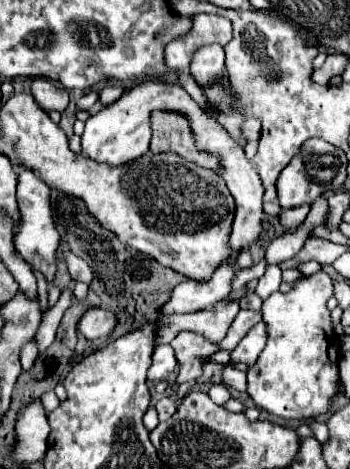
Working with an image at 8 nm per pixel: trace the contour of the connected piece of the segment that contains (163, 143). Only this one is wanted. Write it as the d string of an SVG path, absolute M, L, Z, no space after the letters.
M153 111L151 113L151 153L171 151L187 161L193 161L207 169L219 169L219 161L211 153L203 153L195 147L189 123L183 115L167 113L167 111Z

